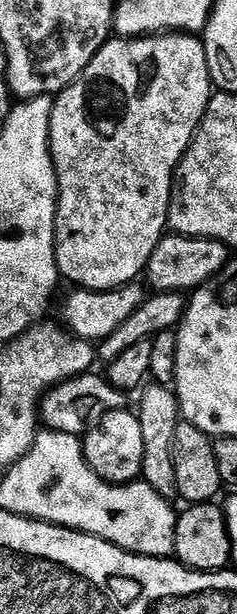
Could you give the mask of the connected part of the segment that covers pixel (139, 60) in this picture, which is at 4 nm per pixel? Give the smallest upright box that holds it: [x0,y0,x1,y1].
[57,32,215,291]

